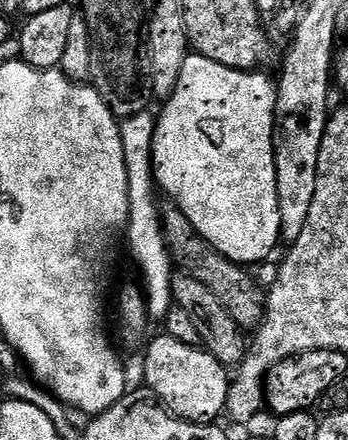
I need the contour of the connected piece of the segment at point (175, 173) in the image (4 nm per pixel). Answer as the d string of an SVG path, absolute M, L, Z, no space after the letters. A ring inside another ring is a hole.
M196 53L188 54L185 65L181 65L181 77L177 77L177 89L173 89L173 93L162 104L163 112L158 112L155 120L155 132L153 133L153 149L151 150L151 168L155 170L155 182L158 190L163 191L168 195L170 202L181 209L181 213L185 213L185 217L189 217L189 225L193 225L193 229L197 229L197 233L203 238L206 243L213 245L213 249L217 249L217 253L221 253L229 261L240 265L252 265L251 263L259 263L262 259L267 259L275 251L275 246L280 246L281 236L283 230L281 229L281 209L279 208L279 202L277 201L277 165L275 164L275 102L279 96L277 90L277 83L274 78L271 79L262 70L252 71L238 71L237 68L229 68L223 64L218 64L217 61L209 60L205 56L201 56Z

